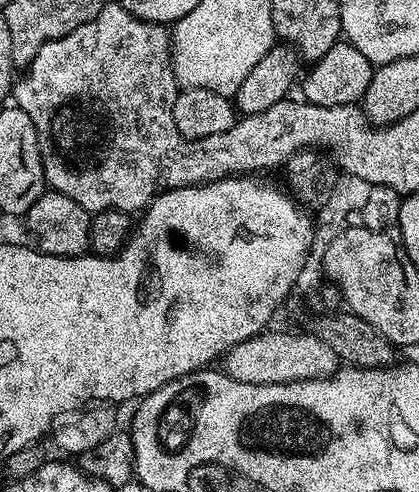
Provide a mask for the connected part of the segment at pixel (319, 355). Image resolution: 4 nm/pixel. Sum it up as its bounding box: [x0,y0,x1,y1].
[223,330,339,384]

